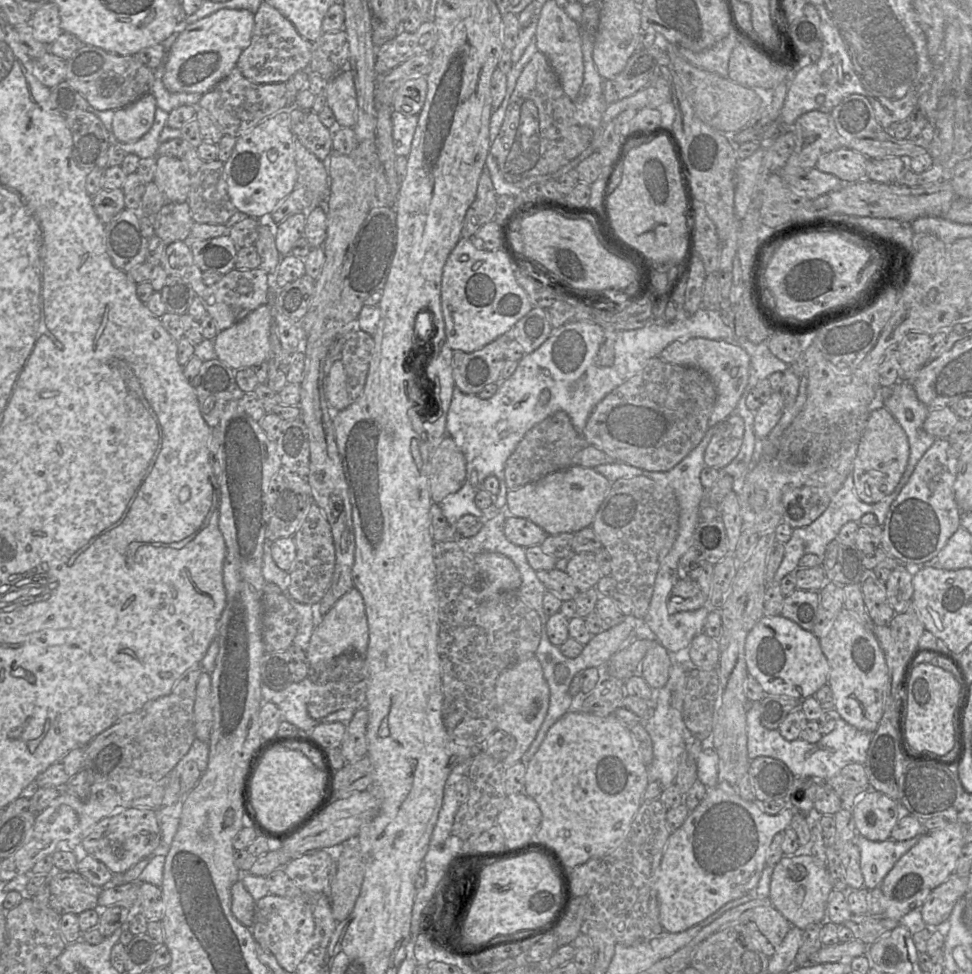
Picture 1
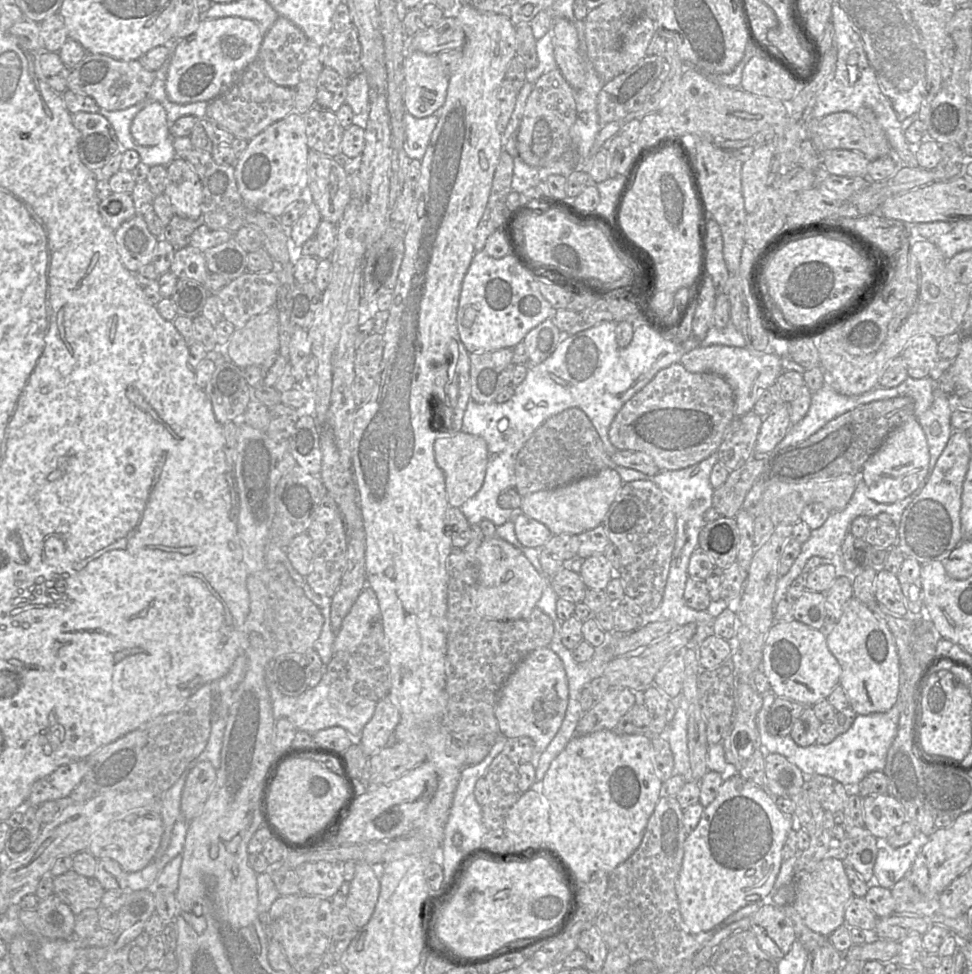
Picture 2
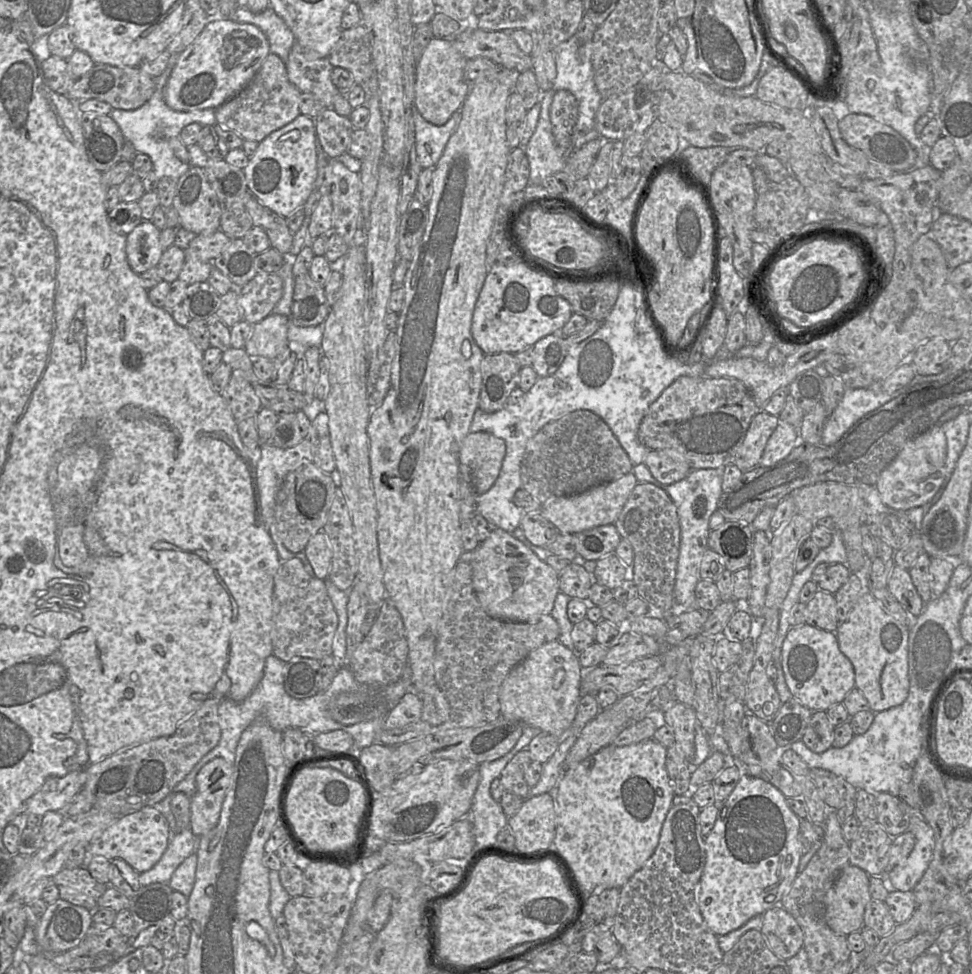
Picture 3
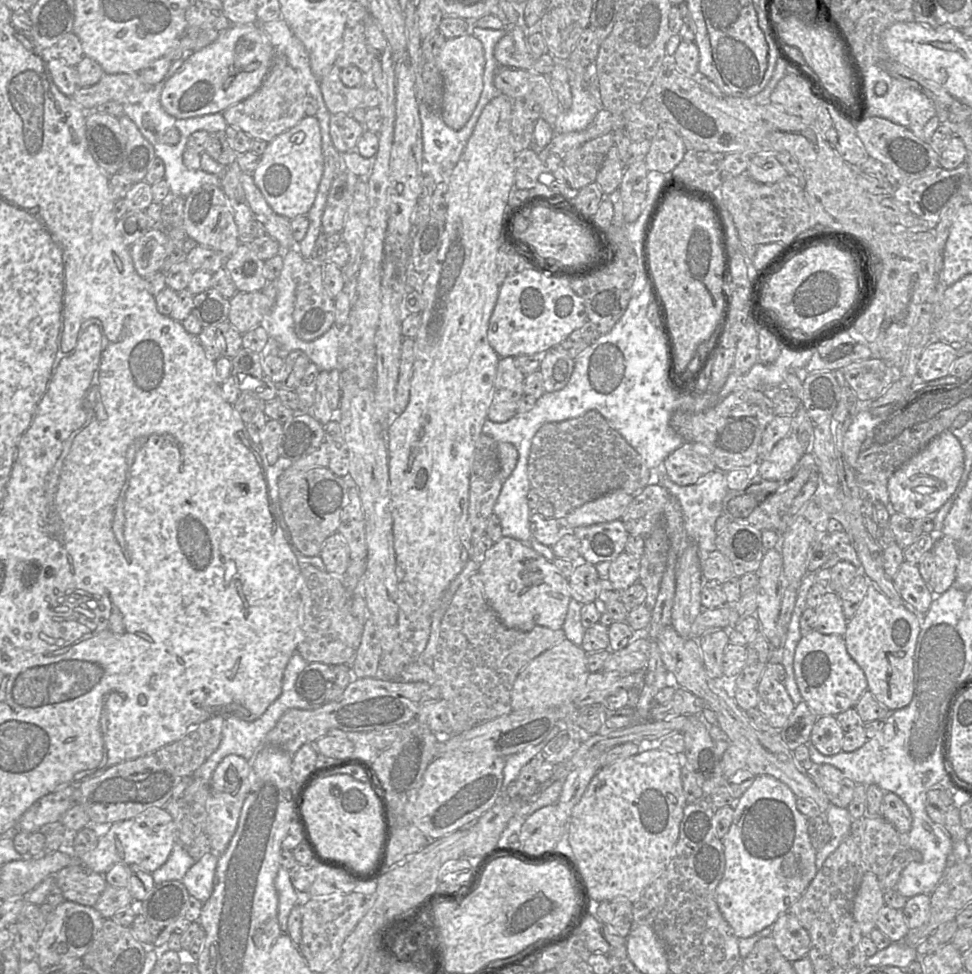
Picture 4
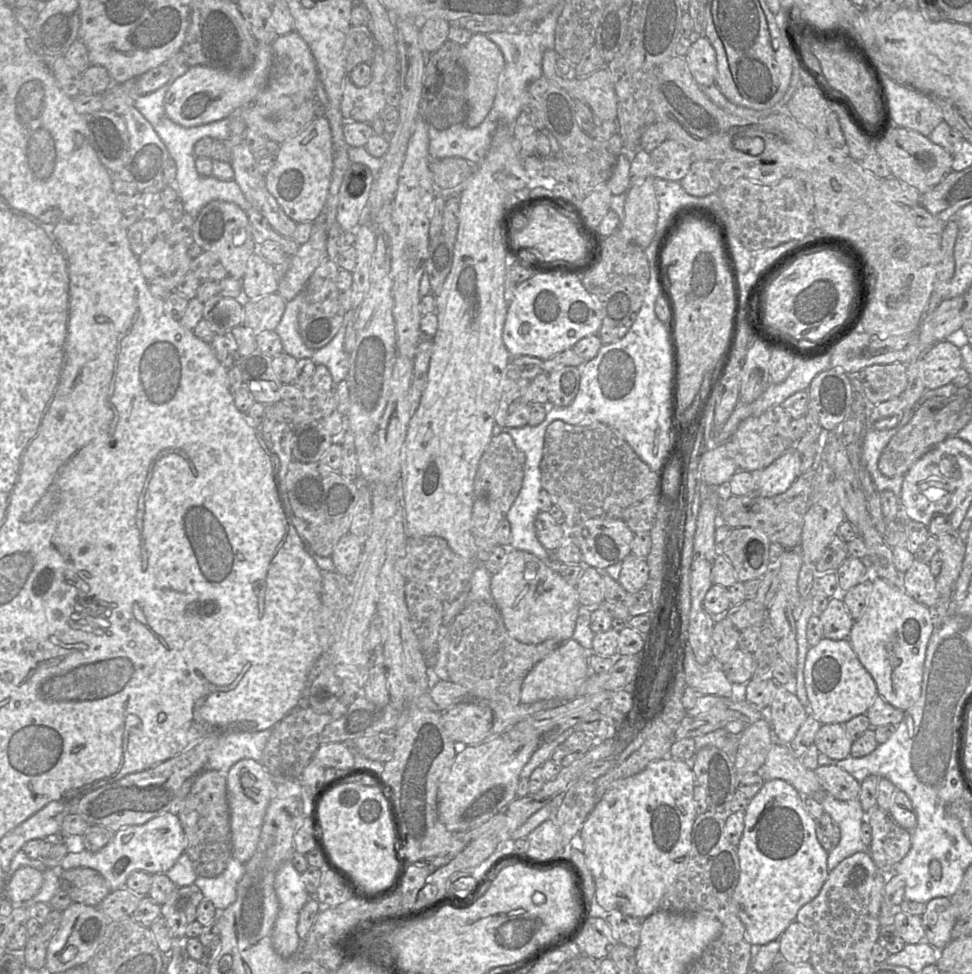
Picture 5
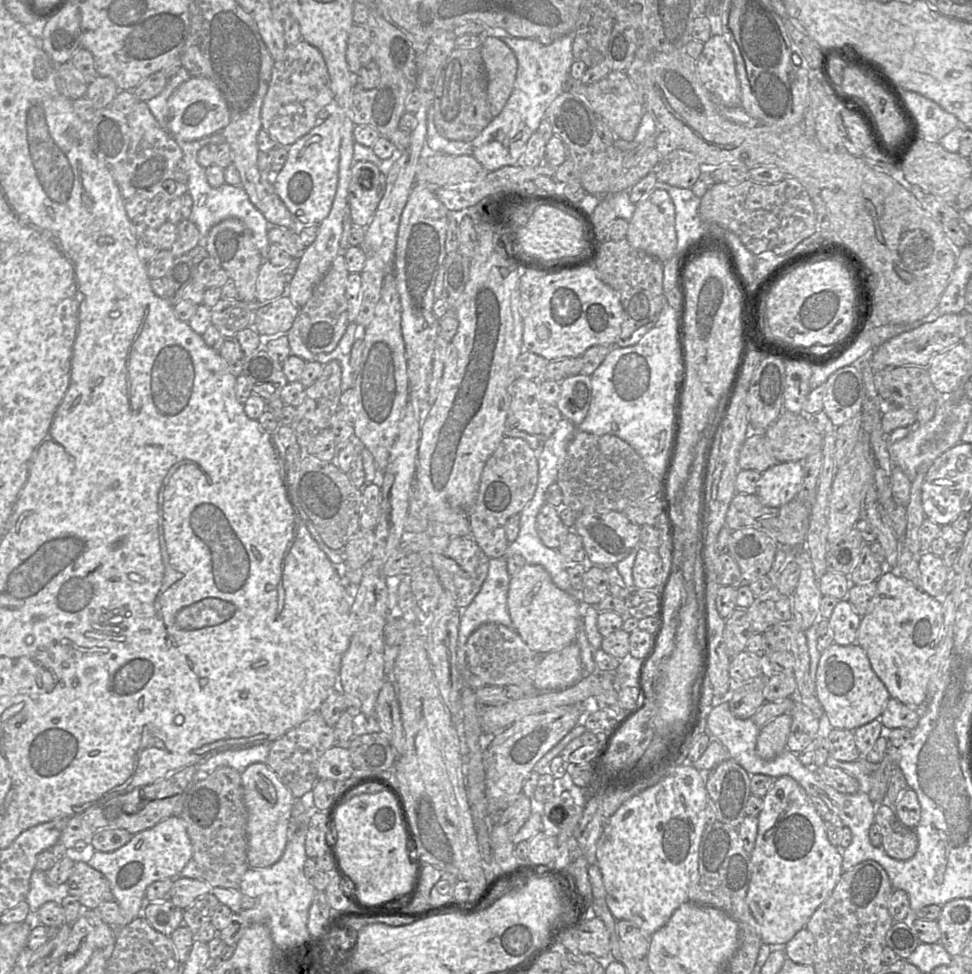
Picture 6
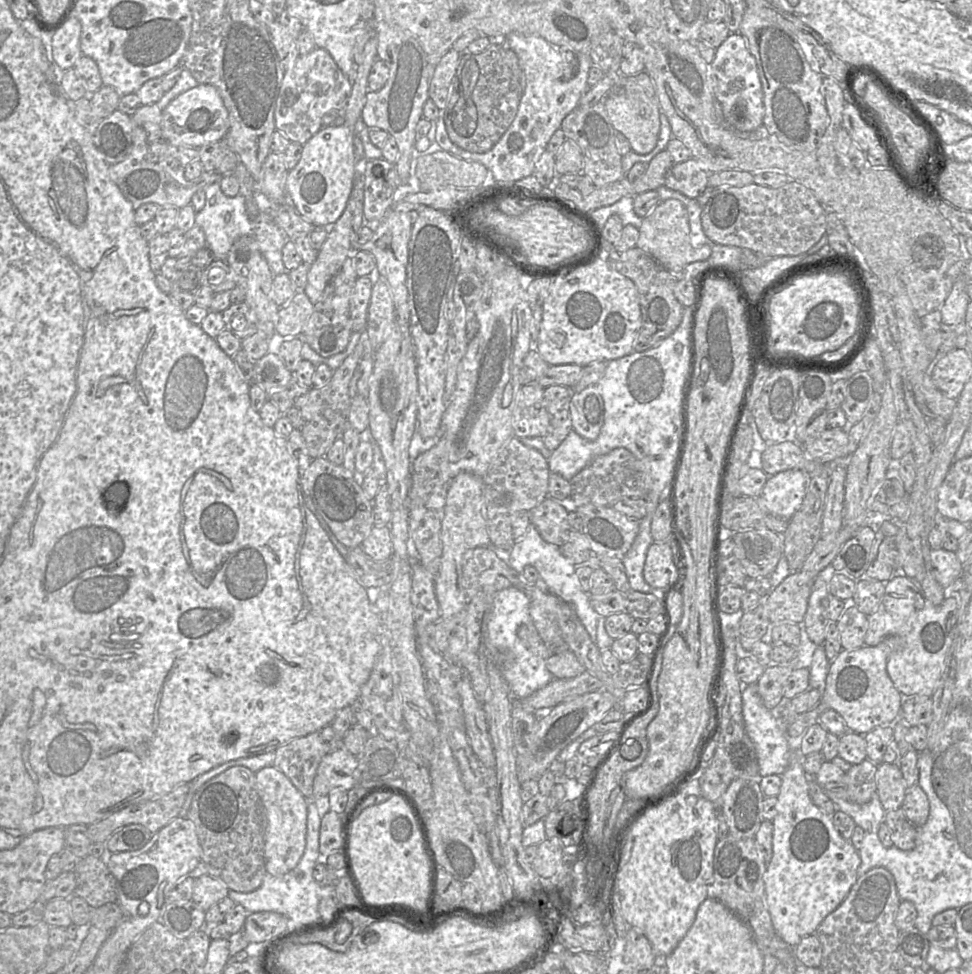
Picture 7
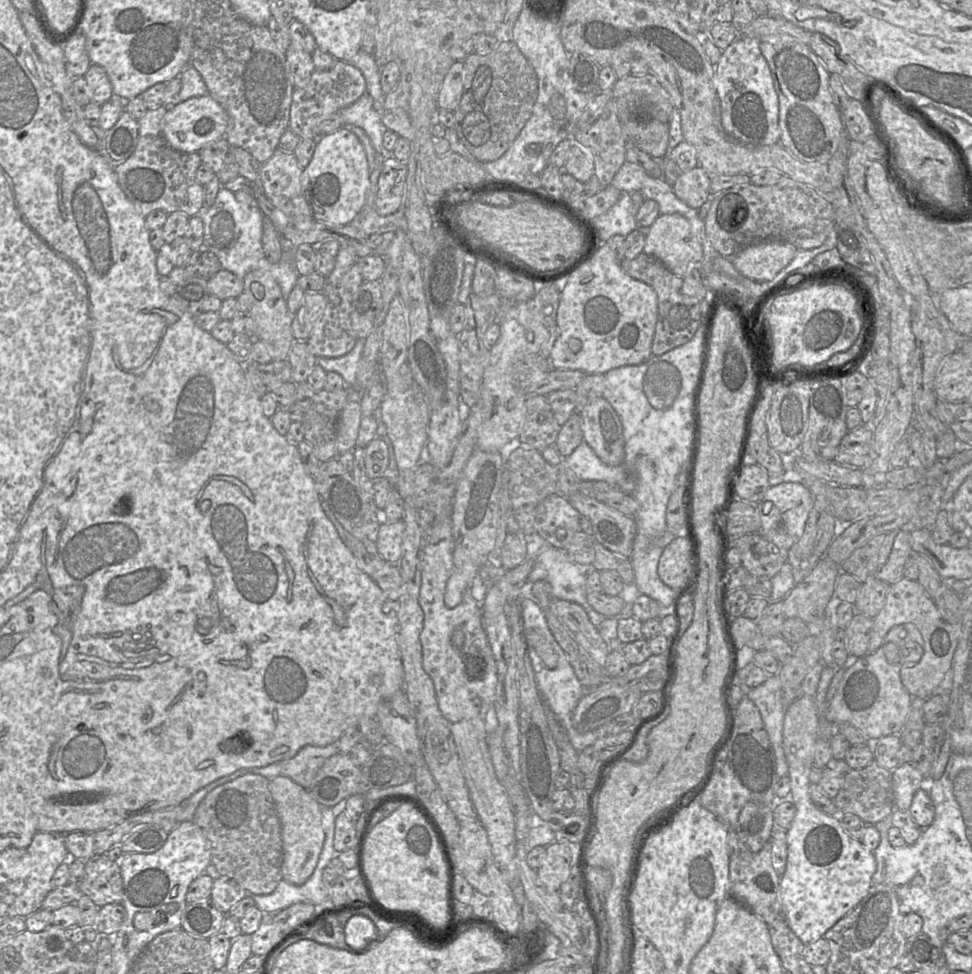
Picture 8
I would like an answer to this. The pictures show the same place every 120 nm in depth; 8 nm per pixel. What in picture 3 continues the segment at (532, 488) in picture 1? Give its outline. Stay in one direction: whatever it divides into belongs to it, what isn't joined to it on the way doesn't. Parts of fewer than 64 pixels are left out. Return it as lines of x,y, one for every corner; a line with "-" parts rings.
631,472
581,494
545,501
542,503
540,514
563,534
577,534
598,526
613,524
638,483
636,476

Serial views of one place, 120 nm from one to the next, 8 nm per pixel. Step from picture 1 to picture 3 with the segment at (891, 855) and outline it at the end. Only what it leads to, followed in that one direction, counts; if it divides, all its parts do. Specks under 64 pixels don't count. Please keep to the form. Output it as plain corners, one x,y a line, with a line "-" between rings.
913,809
909,831
915,837
914,849
904,861
883,875
893,890
901,892
912,892
928,869
935,849
933,829

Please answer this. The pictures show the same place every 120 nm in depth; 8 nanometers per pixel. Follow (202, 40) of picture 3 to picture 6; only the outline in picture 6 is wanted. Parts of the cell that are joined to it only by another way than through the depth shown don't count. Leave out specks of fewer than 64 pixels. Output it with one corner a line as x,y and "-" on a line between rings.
192,76
167,102
167,131
178,141
194,141
222,130
230,122
229,108
217,85
209,78

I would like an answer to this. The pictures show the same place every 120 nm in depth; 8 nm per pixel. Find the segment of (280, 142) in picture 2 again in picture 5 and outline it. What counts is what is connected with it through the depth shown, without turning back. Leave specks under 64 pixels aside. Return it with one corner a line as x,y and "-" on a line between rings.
326,117
315,118
303,131
279,146
276,161
265,174
266,187
285,214
296,223
314,223
326,205
333,173
333,136

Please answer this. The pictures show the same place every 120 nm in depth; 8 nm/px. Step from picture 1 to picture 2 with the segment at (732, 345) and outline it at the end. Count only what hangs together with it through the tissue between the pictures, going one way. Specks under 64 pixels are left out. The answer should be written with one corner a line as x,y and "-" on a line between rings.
724,345
697,346
686,352
679,363
693,373
714,373
723,377
733,389
735,417
751,412
759,397
775,384
783,371
780,356
746,347

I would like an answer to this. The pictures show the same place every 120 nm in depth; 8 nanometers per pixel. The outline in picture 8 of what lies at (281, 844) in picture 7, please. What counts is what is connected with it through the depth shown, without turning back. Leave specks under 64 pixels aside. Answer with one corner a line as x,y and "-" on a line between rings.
282,774
269,780
269,789
281,823
282,879
290,884
301,886
313,874
323,849
325,833
322,827
321,806
308,789

